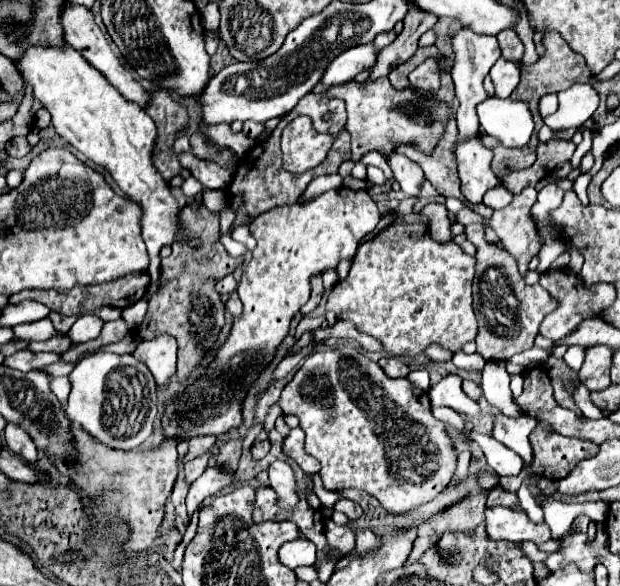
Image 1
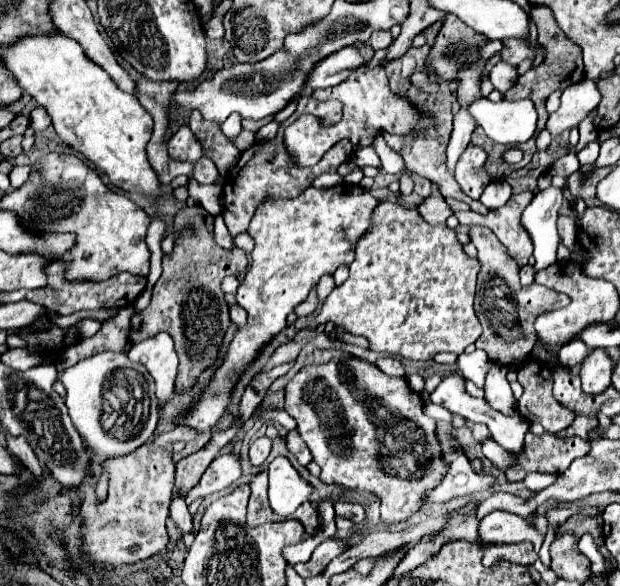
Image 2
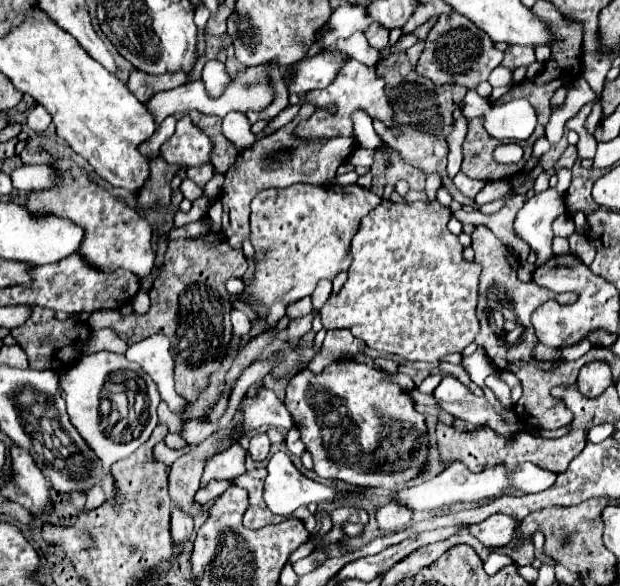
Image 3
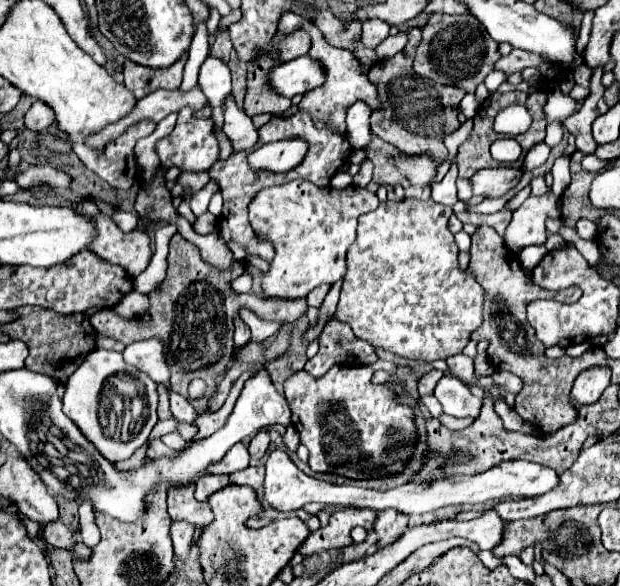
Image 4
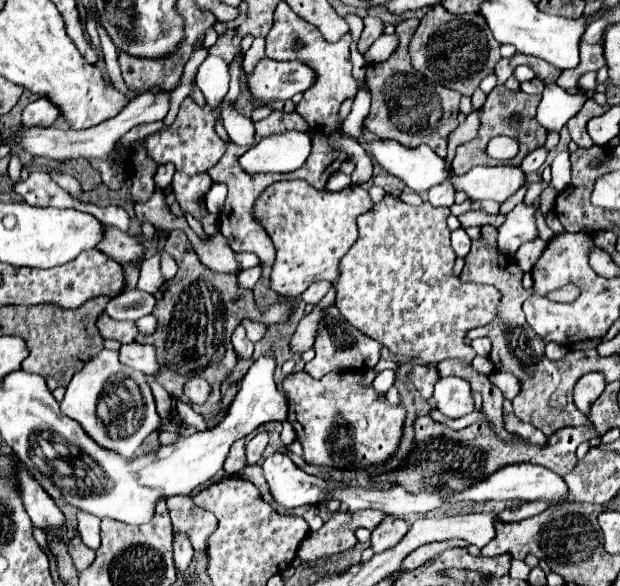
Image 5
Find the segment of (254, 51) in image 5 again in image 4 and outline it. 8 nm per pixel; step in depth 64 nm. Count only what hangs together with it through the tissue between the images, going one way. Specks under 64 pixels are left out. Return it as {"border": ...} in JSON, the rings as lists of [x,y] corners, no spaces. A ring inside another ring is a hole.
{"border":[[[267,54],[259,55],[253,62],[247,63],[247,91],[244,100],[244,112],[253,117],[260,112],[284,114],[292,102],[284,96],[276,96],[268,86],[268,70],[277,63]],[[254,63],[258,65],[253,65]]]}

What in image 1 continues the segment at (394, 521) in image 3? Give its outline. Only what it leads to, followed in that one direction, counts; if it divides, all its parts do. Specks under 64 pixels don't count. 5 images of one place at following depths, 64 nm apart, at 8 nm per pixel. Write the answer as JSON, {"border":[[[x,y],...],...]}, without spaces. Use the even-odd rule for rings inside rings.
{"border":[[[354,346],[312,354],[282,390],[280,406],[284,414],[294,414],[300,420],[300,428],[306,432],[304,448],[320,462],[320,476],[326,490],[364,488],[392,516],[408,514],[432,500],[448,486],[456,468],[458,456],[452,440],[446,436],[444,424],[430,414],[426,392],[414,388],[406,378],[386,376],[378,362],[360,356]],[[374,384],[380,392],[370,392]]]}

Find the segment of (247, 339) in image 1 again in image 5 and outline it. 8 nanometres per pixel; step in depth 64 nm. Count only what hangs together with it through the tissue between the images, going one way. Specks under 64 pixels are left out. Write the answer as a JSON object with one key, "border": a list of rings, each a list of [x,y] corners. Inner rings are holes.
{"border":[[[304,180],[270,184],[254,204],[254,216],[264,224],[276,246],[270,288],[282,296],[300,296],[316,280],[334,282],[340,258],[358,240],[356,218],[368,212],[372,204],[368,192],[356,184],[340,192],[314,190]]]}

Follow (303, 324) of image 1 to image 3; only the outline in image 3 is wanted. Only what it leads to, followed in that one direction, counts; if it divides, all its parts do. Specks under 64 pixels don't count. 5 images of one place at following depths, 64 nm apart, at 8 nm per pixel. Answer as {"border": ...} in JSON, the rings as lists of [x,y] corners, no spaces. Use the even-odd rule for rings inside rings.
{"border":[[[382,200],[368,216],[362,218],[350,252],[352,266],[348,280],[336,296],[330,296],[322,306],[320,316],[324,328],[348,328],[368,348],[398,354],[404,360],[438,362],[450,352],[462,352],[474,342],[478,332],[478,276],[480,266],[464,262],[462,244],[446,228],[452,210],[438,202],[390,202]]]}

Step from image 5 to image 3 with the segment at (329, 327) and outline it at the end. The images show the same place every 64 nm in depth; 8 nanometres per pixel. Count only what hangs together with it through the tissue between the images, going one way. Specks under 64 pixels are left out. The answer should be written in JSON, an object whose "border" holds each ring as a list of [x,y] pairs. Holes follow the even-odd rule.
{"border":[[[328,330],[322,350],[310,360],[306,368],[310,368],[314,374],[320,374],[334,360],[344,356],[364,356],[364,350],[366,344],[356,340],[348,330]]]}

